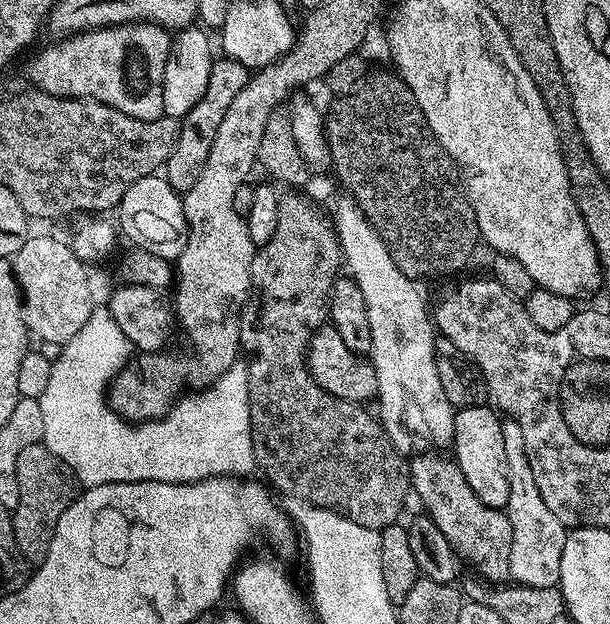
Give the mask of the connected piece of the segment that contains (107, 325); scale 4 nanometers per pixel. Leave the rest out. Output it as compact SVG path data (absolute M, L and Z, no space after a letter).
M94 307L91 318L87 318L87 322L83 322L83 330L79 330L79 334L75 334L75 338L71 338L60 349L61 352L55 356L53 360L53 369L51 370L51 378L47 381L47 390L43 390L41 395L41 409L43 410L43 434L45 435L44 443L51 450L51 454L55 454L59 458L63 458L63 462L67 462L67 466L71 466L73 475L77 477L82 485L94 488L100 484L110 484L111 482L171 482L172 484L190 484L191 482L199 482L206 480L212 476L236 476L245 478L250 475L249 471L254 471L255 461L253 458L253 447L251 446L251 410L249 409L249 383L247 382L247 368L244 363L238 362L233 365L231 370L227 370L227 374L223 374L209 388L190 391L181 397L173 409L167 413L163 420L146 420L141 423L133 423L128 420L122 420L107 403L107 389L113 380L117 377L117 373L130 363L131 345L129 339L123 334L123 330L119 330L115 320L111 318L108 307Z

